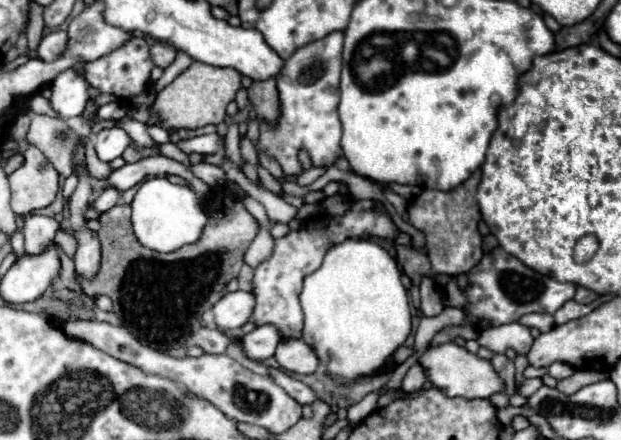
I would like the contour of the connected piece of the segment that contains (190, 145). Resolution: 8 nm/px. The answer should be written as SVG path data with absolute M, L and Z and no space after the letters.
M217 133L204 134L188 140L181 140L177 146L186 154L213 154L224 149L224 139Z

